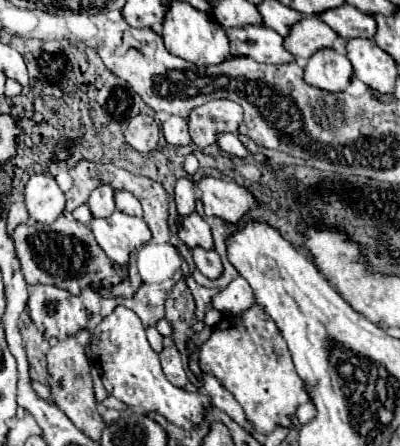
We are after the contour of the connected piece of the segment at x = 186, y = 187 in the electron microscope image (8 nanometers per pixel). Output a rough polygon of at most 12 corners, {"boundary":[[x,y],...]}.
{"boundary":[[189,178],[177,180],[179,218],[195,212],[195,190]]}

